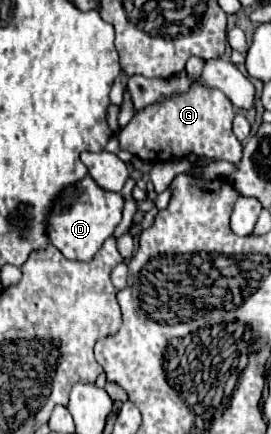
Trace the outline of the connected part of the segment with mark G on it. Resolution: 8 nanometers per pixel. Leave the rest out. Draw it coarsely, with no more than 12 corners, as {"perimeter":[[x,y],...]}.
{"perimeter":[[195,81],[135,113],[121,149],[239,163],[235,109]]}

